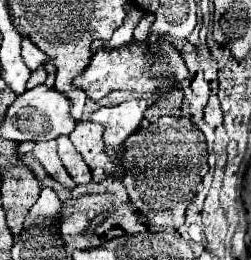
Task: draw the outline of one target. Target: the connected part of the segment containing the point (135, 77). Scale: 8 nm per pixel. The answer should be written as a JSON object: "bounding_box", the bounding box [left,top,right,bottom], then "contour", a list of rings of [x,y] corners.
{"bounding_box":[73,38,187,102],"contour":[[[165,38],[145,40],[145,42],[129,42],[127,46],[109,50],[97,50],[85,70],[73,78],[73,84],[85,92],[85,96],[93,102],[105,98],[111,90],[137,90],[137,92],[169,92],[173,82],[187,78],[187,68],[181,54],[167,42]]]}

